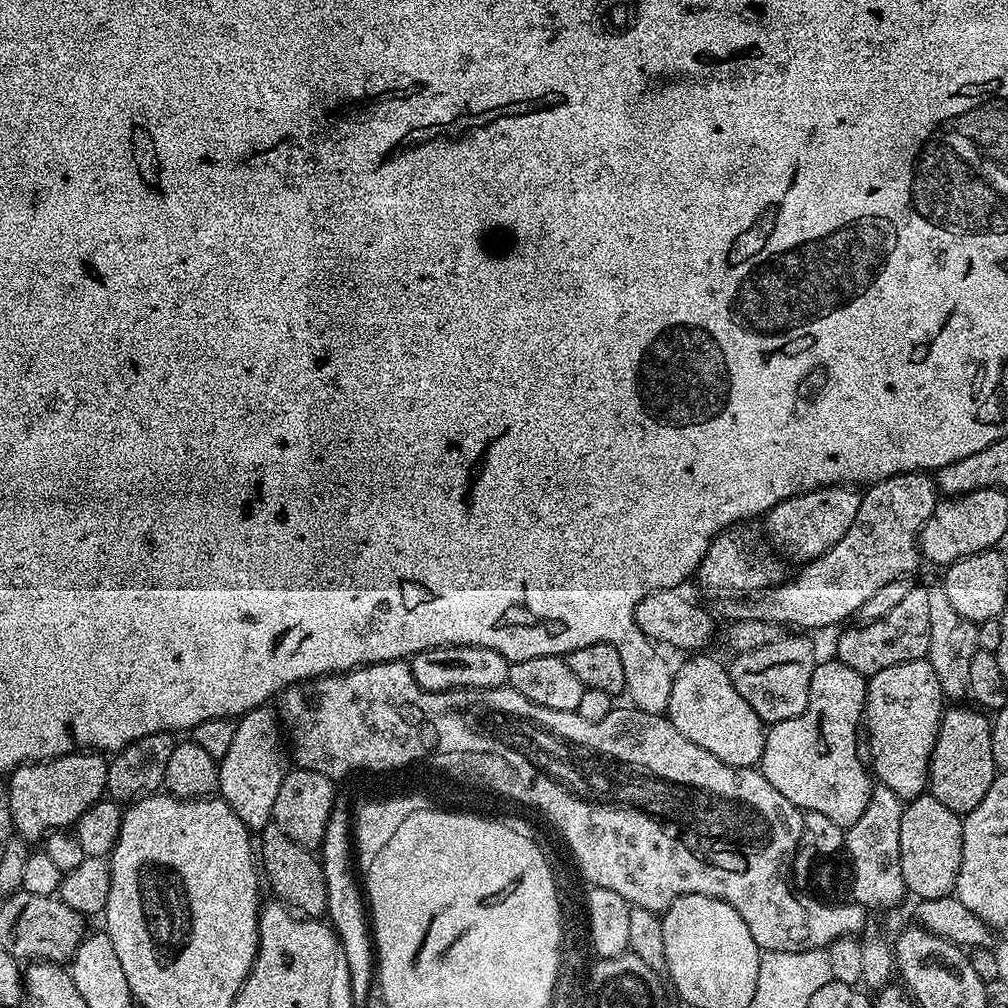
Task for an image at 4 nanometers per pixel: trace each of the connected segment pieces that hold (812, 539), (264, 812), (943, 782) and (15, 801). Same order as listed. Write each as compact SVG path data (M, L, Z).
M829 486L816 488L812 492L803 492L786 502L778 502L768 513L764 532L768 535L767 543L777 557L789 556L792 560L807 562L817 560L826 550L842 542L842 534L850 530L854 517L858 514L861 493L852 486Z
M272 706L255 708L236 720L234 742L226 754L226 758L218 761L218 792L228 803L230 810L238 814L238 818L250 830L259 830L273 823L272 807L278 798L278 790L282 790L284 775L290 771L290 760L286 755L286 740L282 735L282 725L277 709Z
M964 706L949 707L945 711L943 718L940 719L940 733L934 742L932 761L928 767L928 788L930 789L930 794L934 798L938 798L938 802L942 802L942 806L950 806L950 810L967 814L974 810L974 806L978 806L978 802L982 802L982 798L986 798L986 790L990 790L998 771L991 754L989 717L975 707L960 707Z
M71 752L56 760L22 764L12 769L7 780L15 835L25 842L40 842L52 832L71 829L84 811L105 795L108 760L98 752Z

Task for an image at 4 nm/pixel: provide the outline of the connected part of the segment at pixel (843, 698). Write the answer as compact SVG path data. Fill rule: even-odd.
M829 658L825 664L824 661L817 663L814 674L810 678L810 698L806 702L806 710L802 710L802 714L798 714L794 718L773 724L767 729L764 738L764 749L760 755L758 765L758 771L764 775L766 782L770 782L770 786L774 786L774 790L778 790L778 794L782 794L782 798L786 798L795 808L799 808L804 812L826 814L826 818L830 818L830 822L834 822L838 827L845 830L854 822L858 822L858 818L862 818L862 810L866 810L874 787L873 781L870 779L869 769L867 767L864 767L865 769L860 768L860 760L856 757L856 727L861 727L862 724L867 693L868 681L862 674L858 674L858 670L850 670L850 666L846 666L841 660L835 658Z

